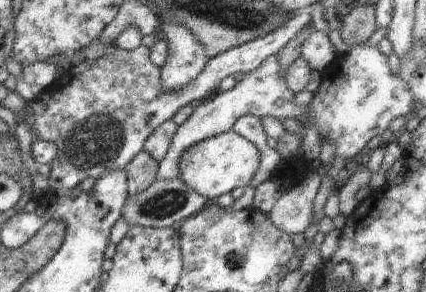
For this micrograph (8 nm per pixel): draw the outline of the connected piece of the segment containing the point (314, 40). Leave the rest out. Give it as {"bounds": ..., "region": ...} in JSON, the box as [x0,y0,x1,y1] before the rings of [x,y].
{"bounds":[301,30,336,72],"region":[[[315,30],[304,40],[301,47],[303,56],[312,70],[322,72],[336,58],[334,46],[327,32]]]}

